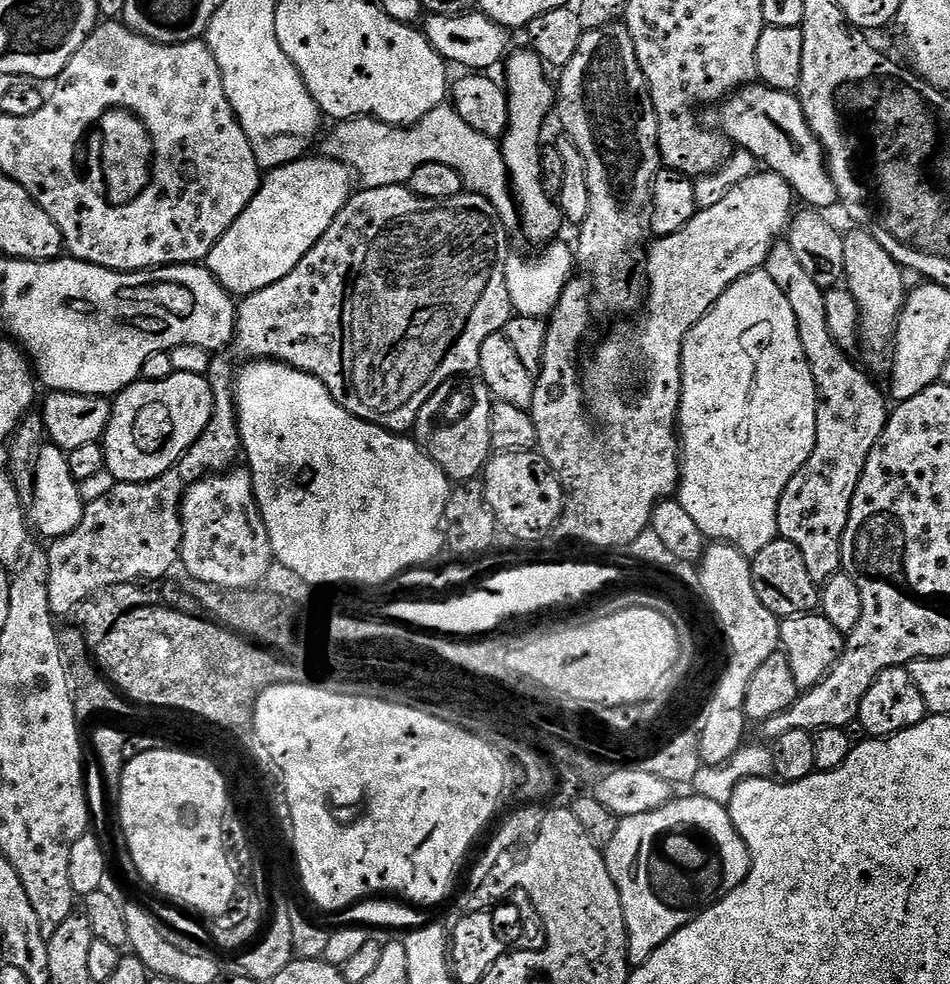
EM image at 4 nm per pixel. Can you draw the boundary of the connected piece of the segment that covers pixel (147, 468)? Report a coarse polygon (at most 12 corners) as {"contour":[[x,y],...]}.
{"contour":[[173,372],[117,392],[106,471],[166,474],[214,410],[207,375]]}

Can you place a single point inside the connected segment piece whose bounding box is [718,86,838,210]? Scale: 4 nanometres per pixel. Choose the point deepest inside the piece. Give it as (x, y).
(770, 124)

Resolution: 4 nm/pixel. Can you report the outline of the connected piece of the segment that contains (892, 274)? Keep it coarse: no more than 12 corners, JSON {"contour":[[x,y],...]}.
{"contour":[[863,227],[843,233],[862,348],[891,349],[902,268]]}

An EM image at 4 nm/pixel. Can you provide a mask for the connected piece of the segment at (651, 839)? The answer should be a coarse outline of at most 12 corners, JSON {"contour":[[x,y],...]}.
{"contour":[[674,798],[603,849],[628,963],[752,865],[727,807]]}

